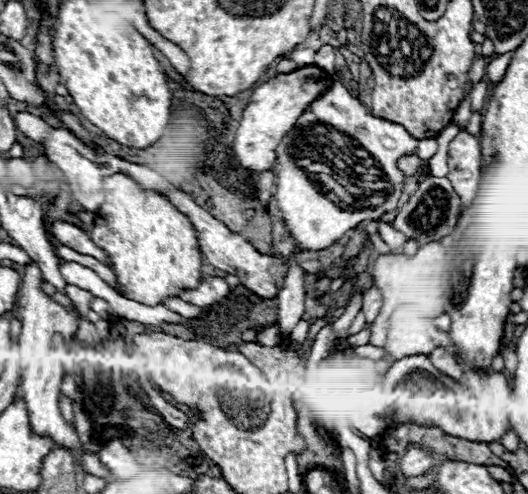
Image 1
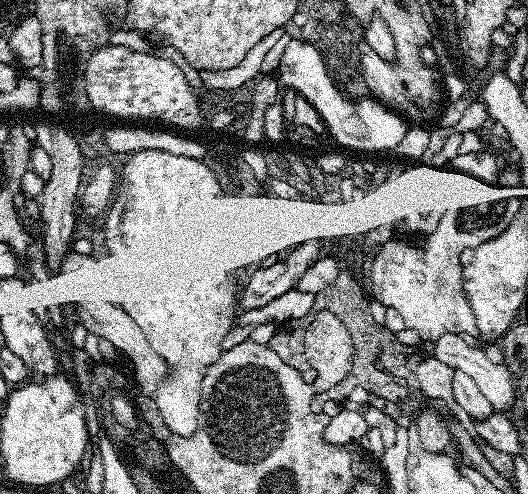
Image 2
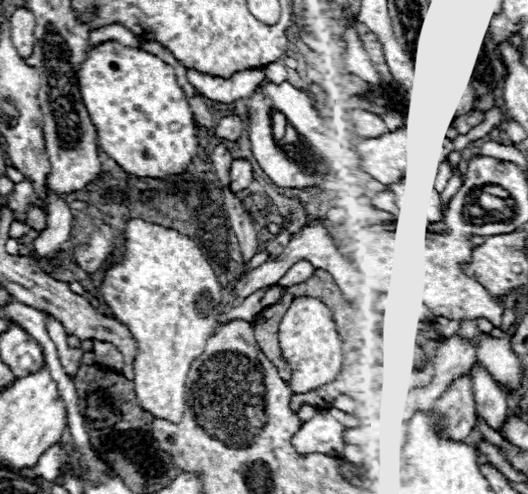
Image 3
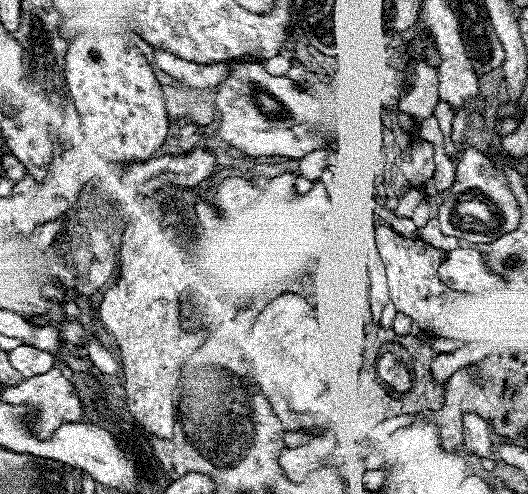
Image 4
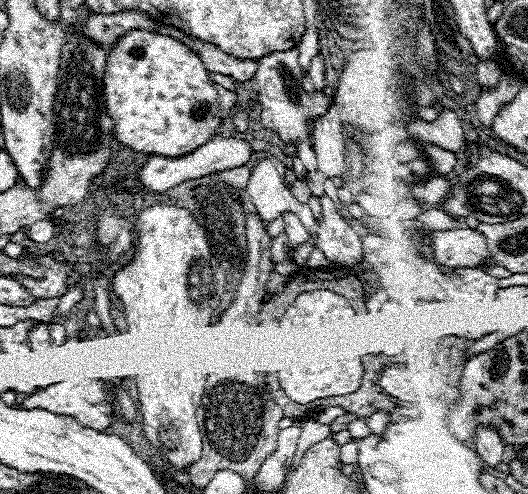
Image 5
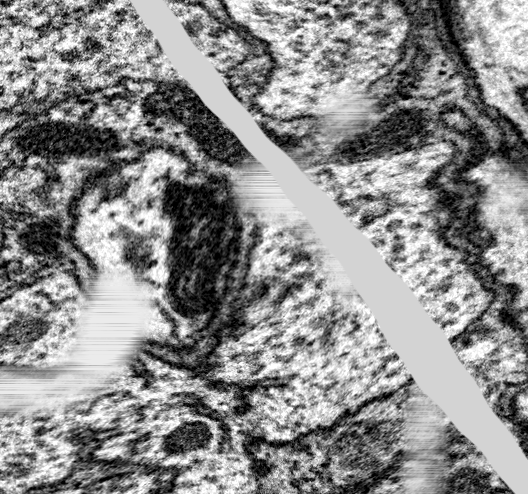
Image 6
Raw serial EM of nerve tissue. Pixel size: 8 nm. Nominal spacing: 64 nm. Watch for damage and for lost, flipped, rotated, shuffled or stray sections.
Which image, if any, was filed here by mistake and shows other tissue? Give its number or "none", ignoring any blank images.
6

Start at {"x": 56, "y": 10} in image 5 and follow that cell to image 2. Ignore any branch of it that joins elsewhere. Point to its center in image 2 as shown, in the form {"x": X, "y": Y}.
{"x": 26, "y": 43}

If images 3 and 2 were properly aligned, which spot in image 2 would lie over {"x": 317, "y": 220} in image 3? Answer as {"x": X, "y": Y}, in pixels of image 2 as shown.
{"x": 335, "y": 182}

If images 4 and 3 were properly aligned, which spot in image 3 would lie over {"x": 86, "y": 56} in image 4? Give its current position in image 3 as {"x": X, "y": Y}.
{"x": 108, "y": 74}

